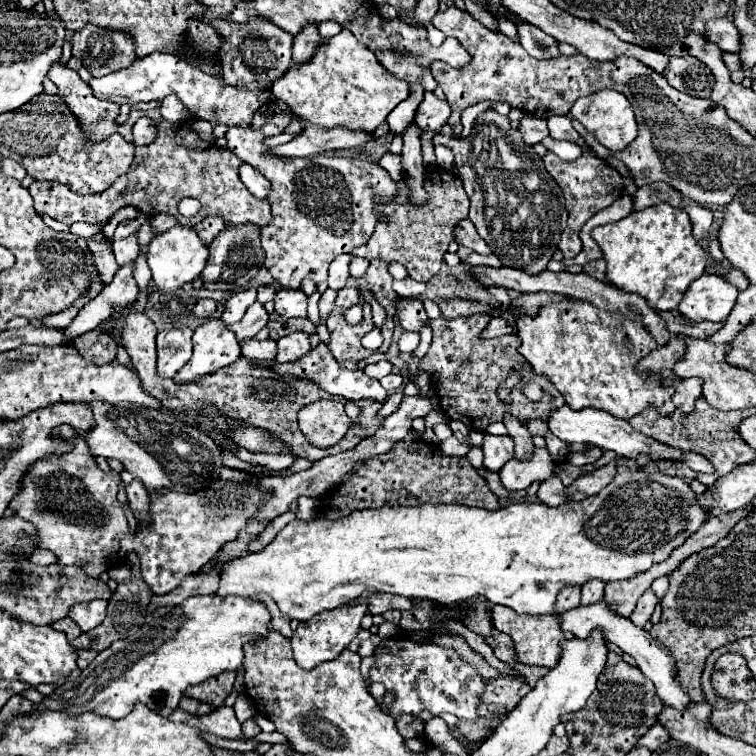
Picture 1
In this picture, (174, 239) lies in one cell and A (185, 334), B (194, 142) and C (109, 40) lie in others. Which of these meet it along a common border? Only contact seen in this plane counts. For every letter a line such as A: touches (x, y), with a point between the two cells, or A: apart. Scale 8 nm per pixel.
A: apart
B: touches (185, 225)
C: apart

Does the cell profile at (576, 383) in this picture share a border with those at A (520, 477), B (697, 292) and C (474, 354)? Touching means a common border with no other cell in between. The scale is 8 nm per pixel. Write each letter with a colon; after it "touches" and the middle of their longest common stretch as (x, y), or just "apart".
A: apart
B: apart
C: touches (536, 372)

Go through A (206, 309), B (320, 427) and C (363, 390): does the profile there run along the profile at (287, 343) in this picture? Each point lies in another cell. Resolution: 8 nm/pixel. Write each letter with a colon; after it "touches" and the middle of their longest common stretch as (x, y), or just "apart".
A: apart
B: apart
C: touches (294, 360)

